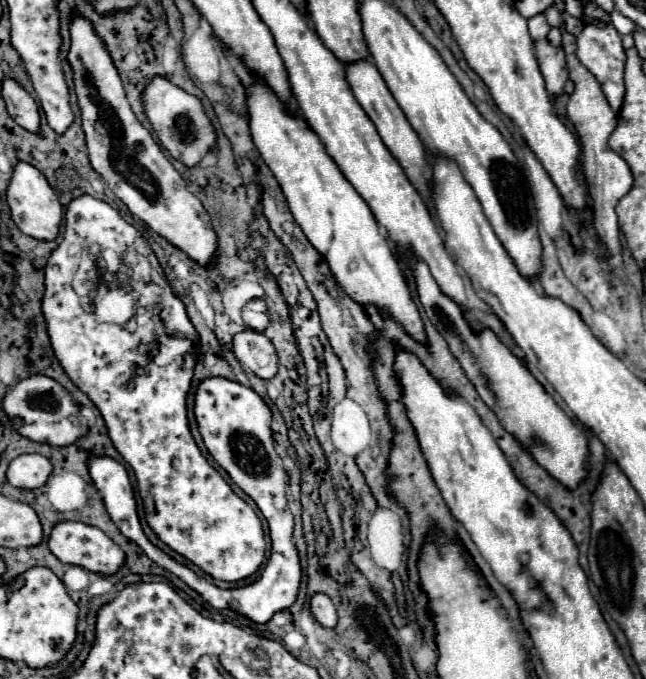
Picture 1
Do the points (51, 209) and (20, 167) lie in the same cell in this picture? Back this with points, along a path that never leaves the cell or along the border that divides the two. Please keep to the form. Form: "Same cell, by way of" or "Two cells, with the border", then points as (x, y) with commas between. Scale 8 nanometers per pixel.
Same cell, by way of (36, 187)

